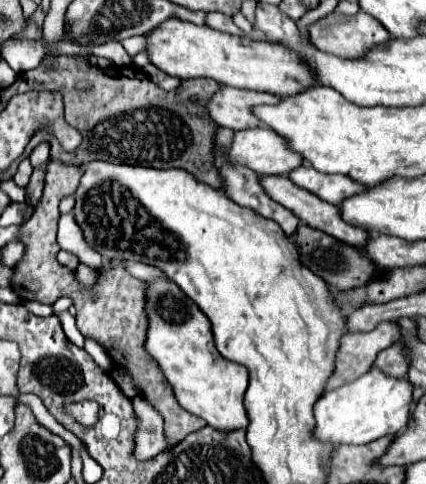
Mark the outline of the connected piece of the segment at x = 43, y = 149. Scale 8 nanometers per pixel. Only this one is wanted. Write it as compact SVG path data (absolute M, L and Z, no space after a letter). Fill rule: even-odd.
M39 144L33 154L29 156L31 166L33 168L43 168L43 172L47 172L47 162L49 162L49 144Z

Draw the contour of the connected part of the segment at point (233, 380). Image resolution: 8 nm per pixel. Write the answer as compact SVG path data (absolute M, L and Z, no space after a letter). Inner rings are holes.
M157 280L147 286L147 316L149 316L149 330L147 330L147 352L157 360L159 368L163 370L165 378L173 386L177 402L191 414L203 418L211 428L219 432L231 432L241 430L249 426L249 418L243 406L243 394L247 390L247 368L239 366L235 362L225 360L213 342L211 322L209 318L199 310L199 306L181 292L181 288L175 282L169 280Z

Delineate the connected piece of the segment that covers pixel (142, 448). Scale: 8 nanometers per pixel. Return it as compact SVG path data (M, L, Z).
M135 396L133 398L135 412L139 416L139 430L135 436L135 456L139 460L149 460L157 456L159 452L169 450L169 442L163 432L163 416L145 400L145 396Z

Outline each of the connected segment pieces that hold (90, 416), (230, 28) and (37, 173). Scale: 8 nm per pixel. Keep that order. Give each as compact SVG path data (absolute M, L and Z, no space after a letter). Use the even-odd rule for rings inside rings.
M77 402L77 404L71 404L67 406L67 410L77 418L77 422L81 422L83 426L93 426L97 420L99 420L99 406L97 402Z
M211 12L205 16L205 26L213 28L213 30L219 30L219 32L227 32L227 34L235 34L235 36L245 36L231 20L231 16L225 16L225 14L217 14L217 12Z
M33 170L33 176L31 176L31 182L27 186L27 200L29 204L35 208L41 200L41 194L43 194L43 184L45 184L45 178L41 178L41 170Z

